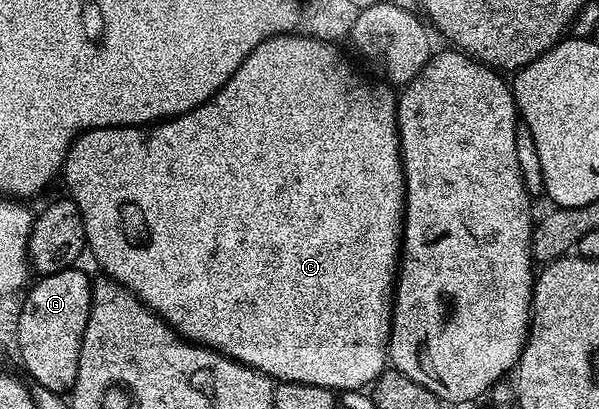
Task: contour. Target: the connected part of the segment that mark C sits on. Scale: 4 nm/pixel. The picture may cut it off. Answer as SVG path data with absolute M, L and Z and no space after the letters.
M304 32L275 34L258 44L219 92L200 106L147 126L85 130L68 148L62 179L82 216L87 249L90 254L92 250L97 264L104 269L101 271L135 294L181 338L217 350L276 382L318 384L327 390L343 392L374 383L389 361L388 337L392 331L392 303L404 232L404 172L393 87L383 81L367 82L362 75L355 74L335 48L331 41Z

